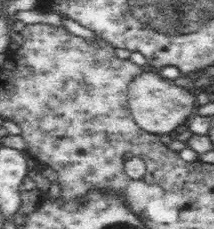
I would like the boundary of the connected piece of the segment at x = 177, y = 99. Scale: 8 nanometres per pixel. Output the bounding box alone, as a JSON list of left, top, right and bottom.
[128,71,197,135]

